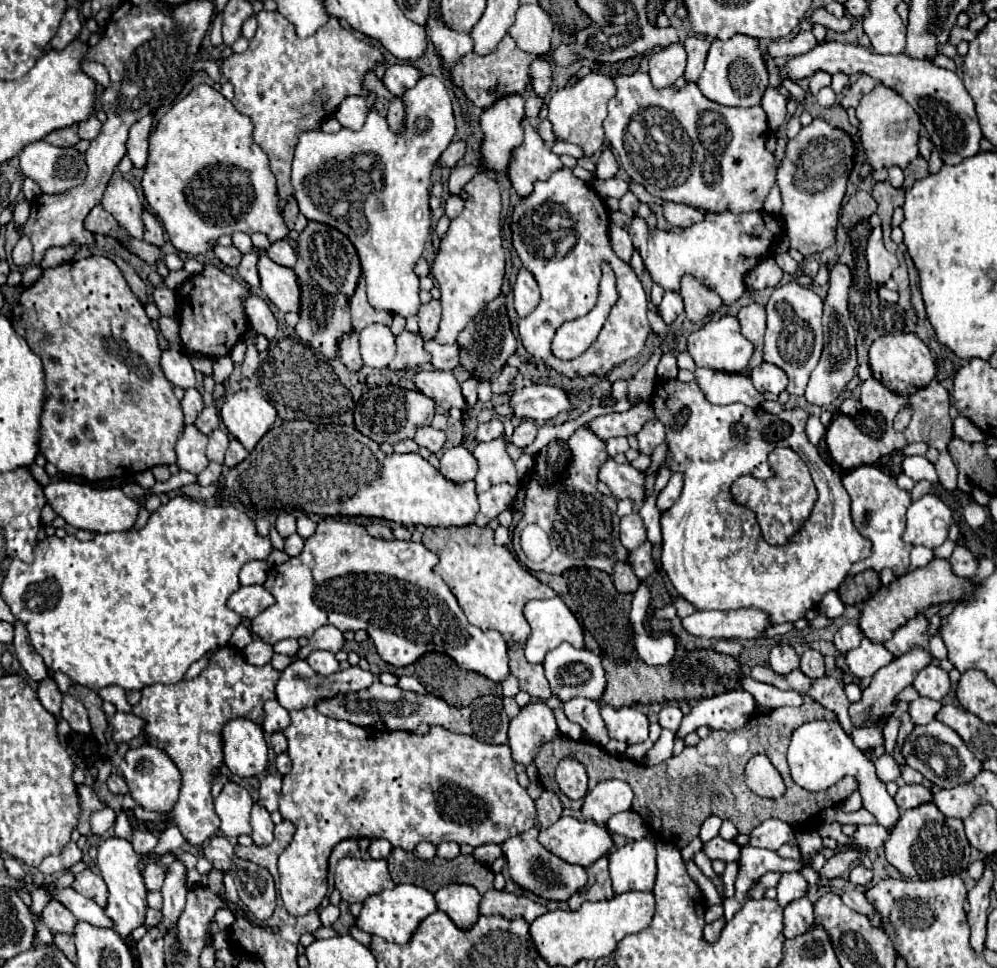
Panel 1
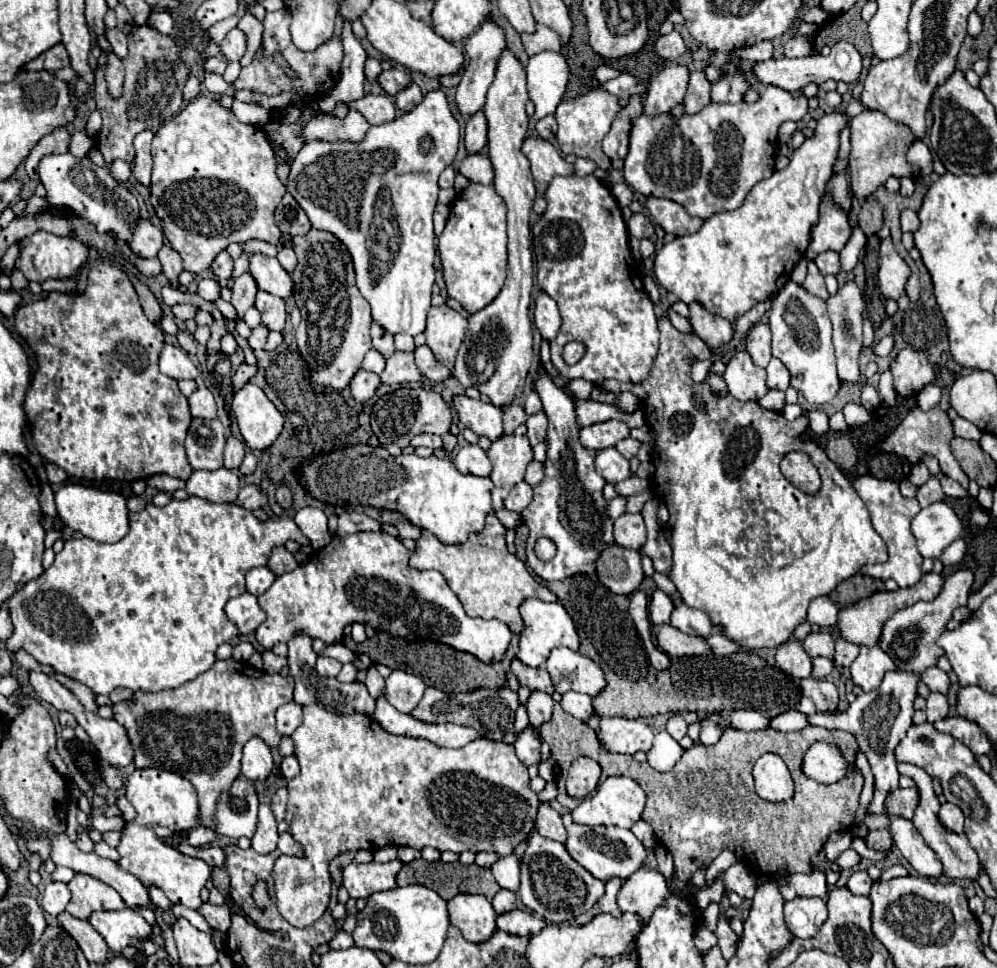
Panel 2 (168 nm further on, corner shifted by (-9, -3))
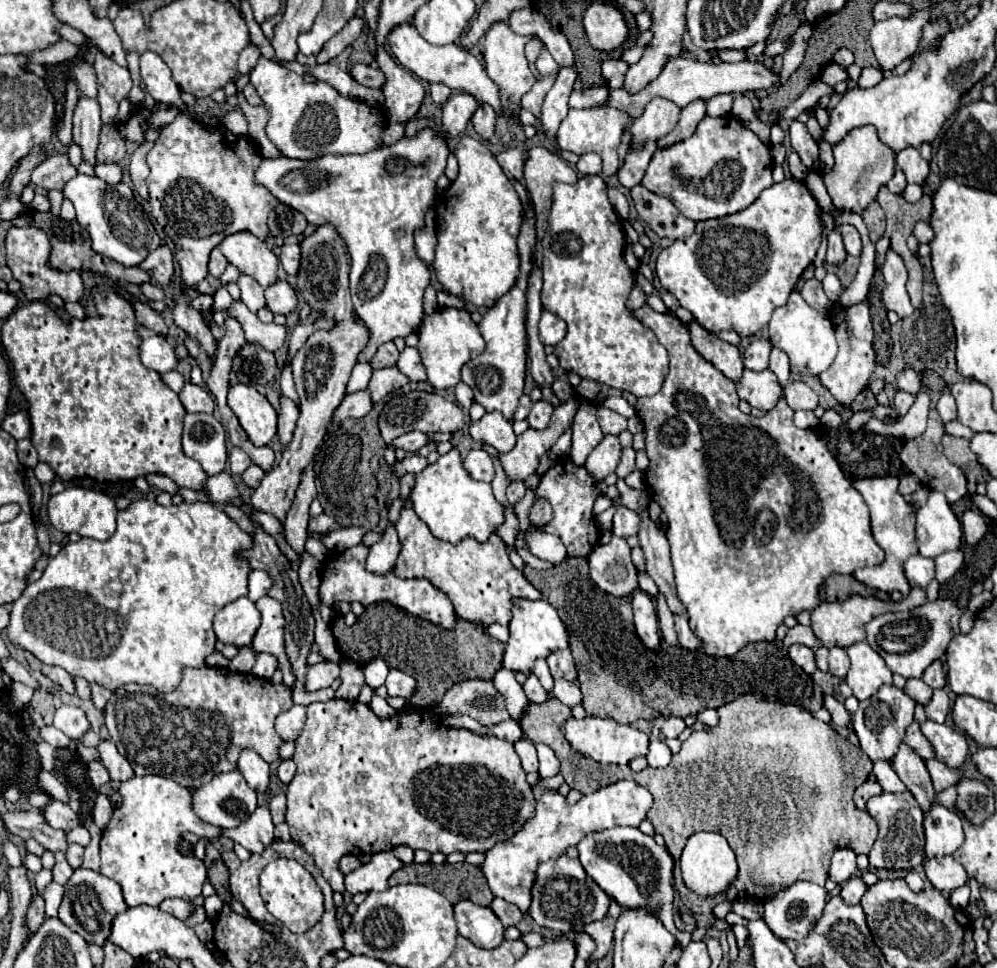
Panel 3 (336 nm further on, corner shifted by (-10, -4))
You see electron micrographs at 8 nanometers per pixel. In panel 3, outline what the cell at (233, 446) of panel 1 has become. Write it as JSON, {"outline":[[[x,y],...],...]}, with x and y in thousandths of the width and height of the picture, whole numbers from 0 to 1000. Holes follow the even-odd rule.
{"outline":[[[252,479],[252,481],[244,488],[244,498],[246,498],[250,504],[258,504],[264,492],[266,492],[264,486],[262,486],[258,479]]]}

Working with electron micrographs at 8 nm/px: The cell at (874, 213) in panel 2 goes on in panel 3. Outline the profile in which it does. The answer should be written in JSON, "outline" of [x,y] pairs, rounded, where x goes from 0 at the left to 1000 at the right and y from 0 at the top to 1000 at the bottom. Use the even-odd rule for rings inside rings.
{"outline":[[[878,207],[876,211],[872,211],[872,213],[864,219],[864,223],[866,223],[866,229],[868,229],[870,236],[872,236],[874,250],[880,250],[880,248],[886,244],[886,240],[888,240],[888,221],[886,221],[882,209]]]}

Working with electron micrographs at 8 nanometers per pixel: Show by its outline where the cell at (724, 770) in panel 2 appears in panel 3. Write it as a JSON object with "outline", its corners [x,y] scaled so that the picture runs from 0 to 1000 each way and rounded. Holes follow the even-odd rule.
{"outline":[[[749,717],[743,719],[721,733],[721,748],[715,756],[695,756],[683,771],[683,775],[675,780],[669,793],[653,793],[649,791],[643,798],[631,795],[631,791],[605,790],[583,781],[583,777],[575,775],[563,756],[563,748],[575,742],[573,731],[565,729],[561,723],[553,721],[545,727],[531,727],[529,740],[523,746],[523,752],[529,762],[535,767],[549,769],[563,787],[563,802],[571,810],[573,816],[581,816],[583,820],[593,820],[599,813],[607,814],[621,806],[637,806],[645,814],[655,820],[655,835],[649,841],[649,847],[657,853],[657,860],[667,866],[667,872],[677,888],[675,897],[675,915],[679,917],[685,934],[695,944],[711,944],[717,938],[717,928],[705,930],[701,924],[691,919],[685,913],[681,901],[683,880],[695,864],[695,860],[721,860],[731,868],[741,893],[741,901],[737,907],[737,917],[729,921],[729,930],[737,930],[739,926],[749,926],[757,930],[771,930],[781,919],[795,915],[799,909],[811,909],[821,915],[827,915],[831,888],[836,878],[854,876],[860,882],[872,882],[876,870],[880,868],[880,849],[866,837],[862,837],[856,829],[856,818],[864,812],[874,795],[876,787],[862,771],[850,767],[844,758],[840,758],[831,748],[819,744],[813,736],[807,736],[797,728],[783,727],[778,724],[763,723],[761,719]]]}

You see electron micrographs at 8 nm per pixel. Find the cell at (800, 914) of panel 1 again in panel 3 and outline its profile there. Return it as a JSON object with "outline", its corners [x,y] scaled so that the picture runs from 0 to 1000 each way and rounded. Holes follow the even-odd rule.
{"outline":[[[807,909],[805,911],[797,911],[795,915],[779,921],[775,928],[771,928],[767,932],[767,946],[765,946],[765,950],[775,961],[777,967],[781,967],[785,971],[789,971],[789,969],[805,971],[819,957],[819,952],[823,950],[827,934],[829,934],[827,917],[823,917],[823,915],[815,913],[815,911],[807,911]]]}

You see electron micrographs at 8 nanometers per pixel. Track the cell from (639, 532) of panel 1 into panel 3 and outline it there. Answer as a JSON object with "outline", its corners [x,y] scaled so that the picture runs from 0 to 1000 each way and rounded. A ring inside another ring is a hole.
{"outline":[[[621,523],[615,535],[615,554],[623,554],[623,556],[639,554],[641,545],[643,545],[643,535],[635,527]]]}

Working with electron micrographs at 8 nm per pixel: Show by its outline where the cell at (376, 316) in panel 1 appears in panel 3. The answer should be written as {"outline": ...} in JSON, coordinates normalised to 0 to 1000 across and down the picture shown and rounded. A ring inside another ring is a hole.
{"outline":[[[394,353],[382,355],[382,357],[378,360],[378,364],[376,364],[376,368],[372,370],[372,378],[374,378],[376,382],[386,380],[386,378],[394,378],[394,376],[398,376],[398,368],[400,368],[400,362],[396,360]]]}

